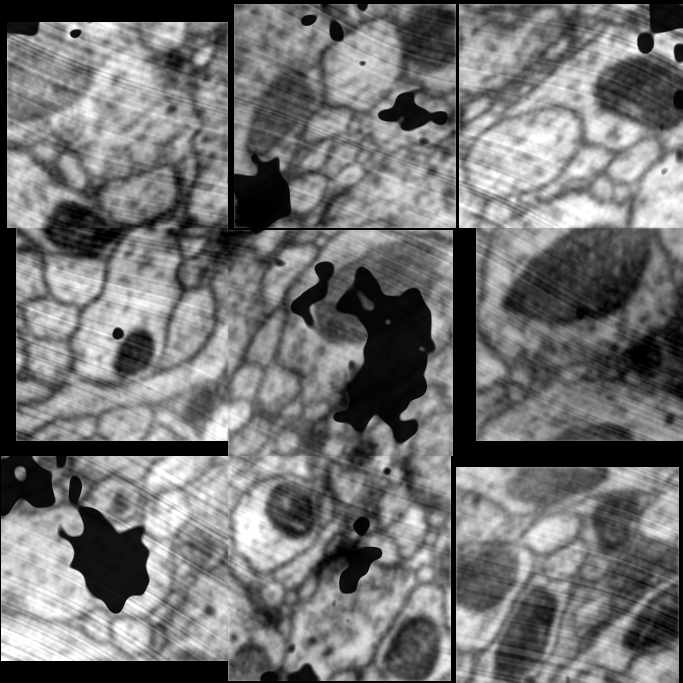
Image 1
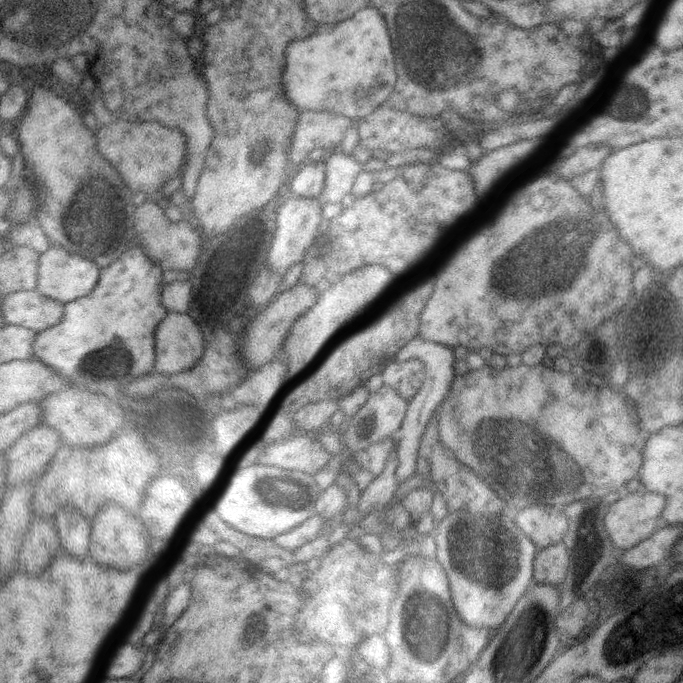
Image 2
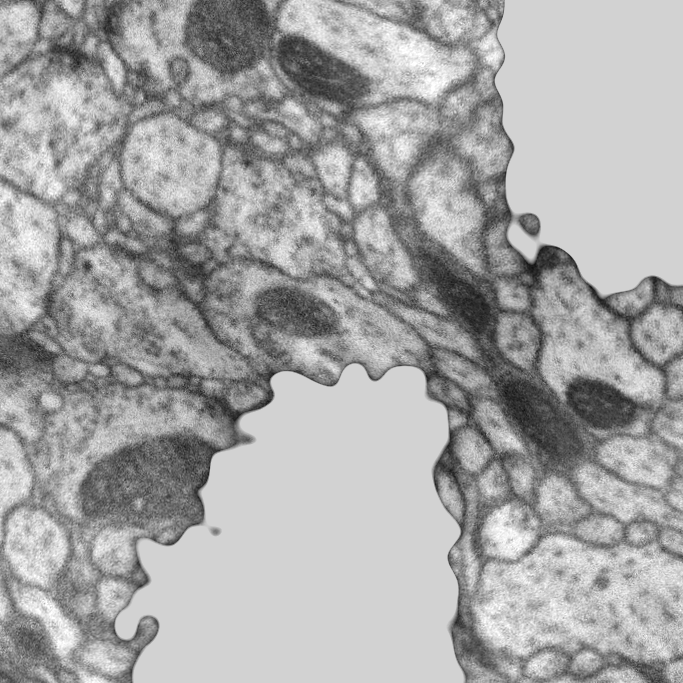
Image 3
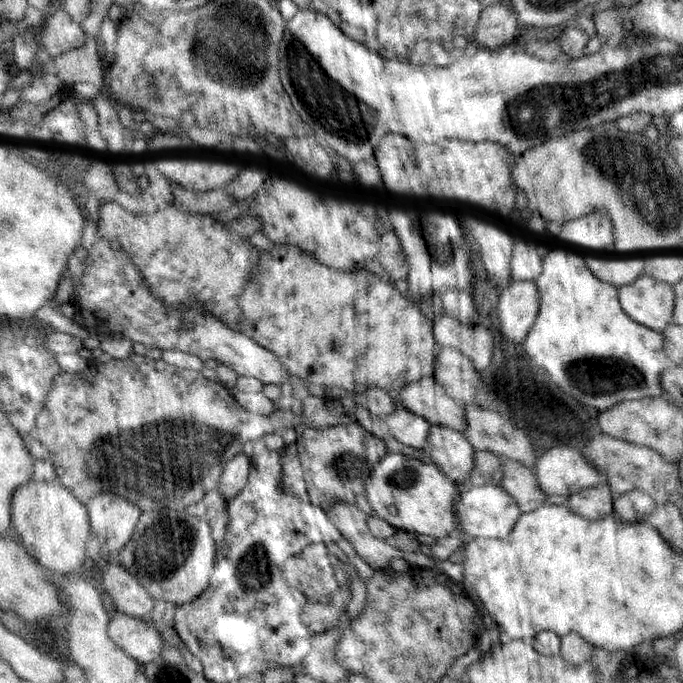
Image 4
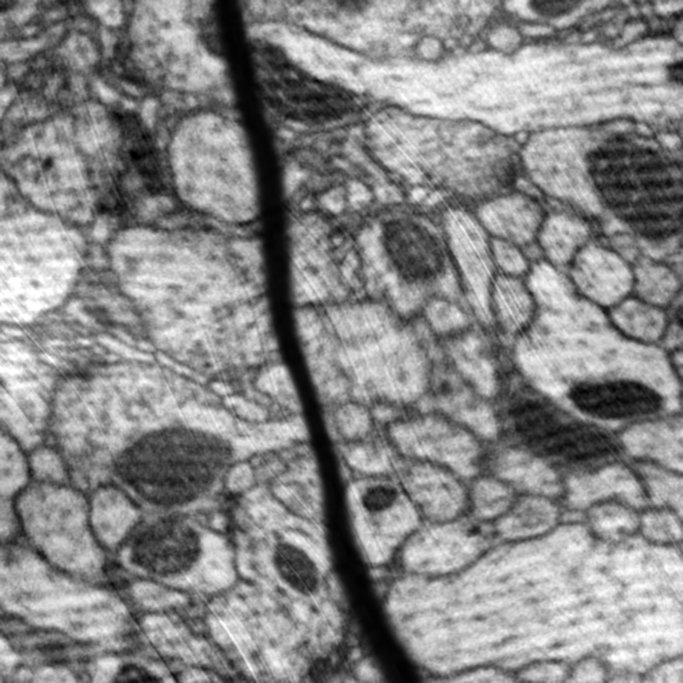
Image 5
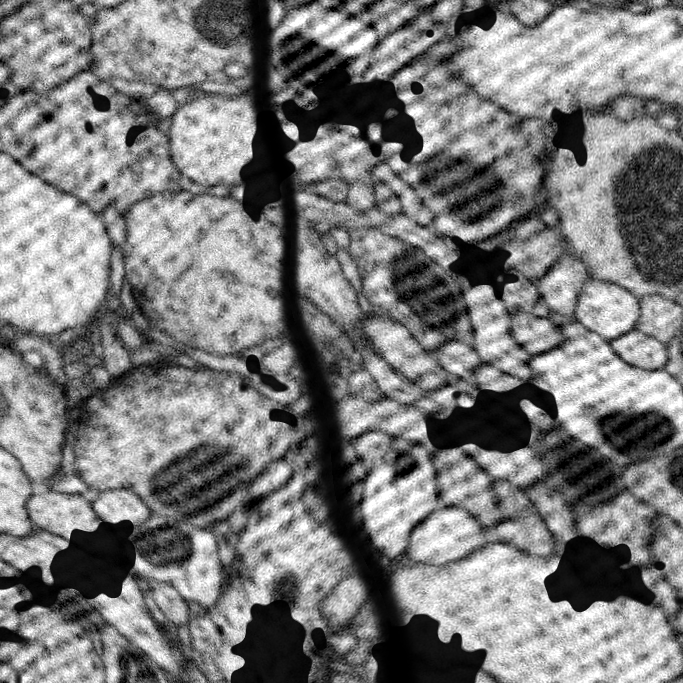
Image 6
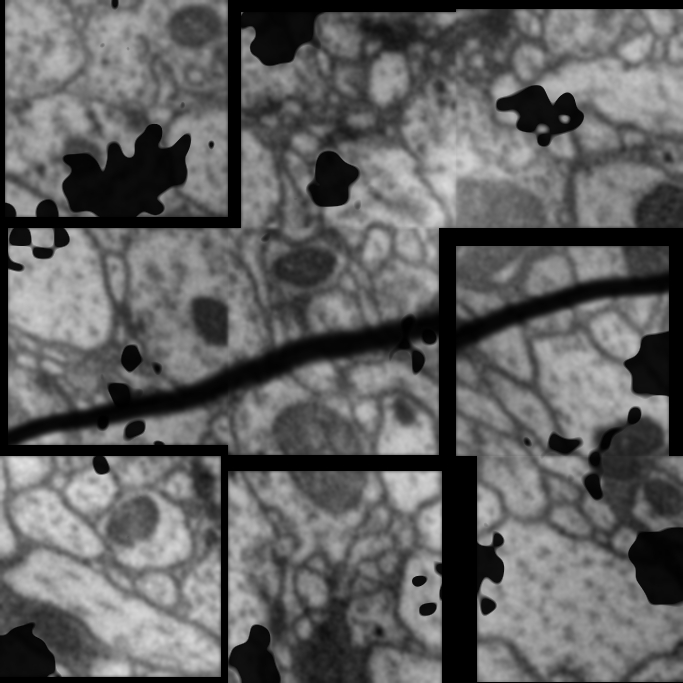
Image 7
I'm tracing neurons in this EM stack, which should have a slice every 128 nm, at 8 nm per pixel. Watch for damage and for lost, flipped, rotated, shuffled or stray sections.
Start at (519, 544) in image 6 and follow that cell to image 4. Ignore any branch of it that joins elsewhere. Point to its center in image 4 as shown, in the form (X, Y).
(517, 478)

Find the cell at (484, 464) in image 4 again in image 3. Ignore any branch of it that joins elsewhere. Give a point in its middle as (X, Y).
(493, 482)

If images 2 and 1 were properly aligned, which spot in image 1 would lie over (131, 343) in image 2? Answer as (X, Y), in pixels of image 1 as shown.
(147, 339)

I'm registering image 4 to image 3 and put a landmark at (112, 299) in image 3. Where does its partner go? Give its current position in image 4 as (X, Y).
(123, 277)

